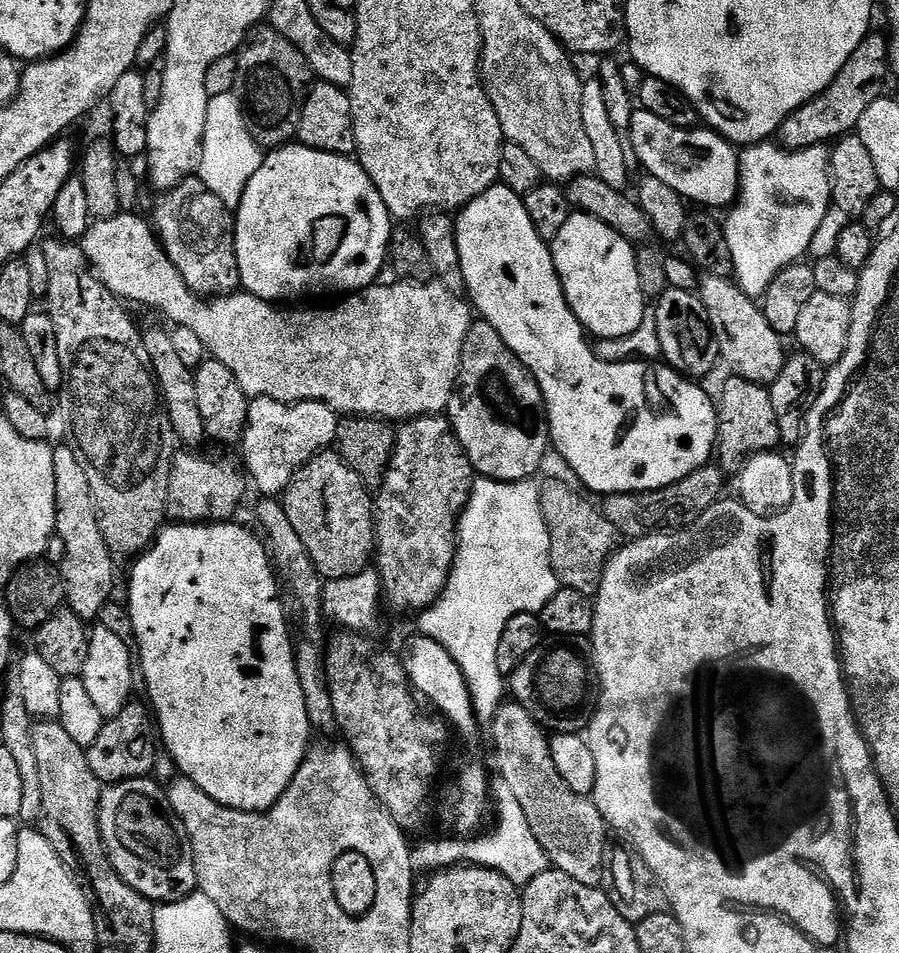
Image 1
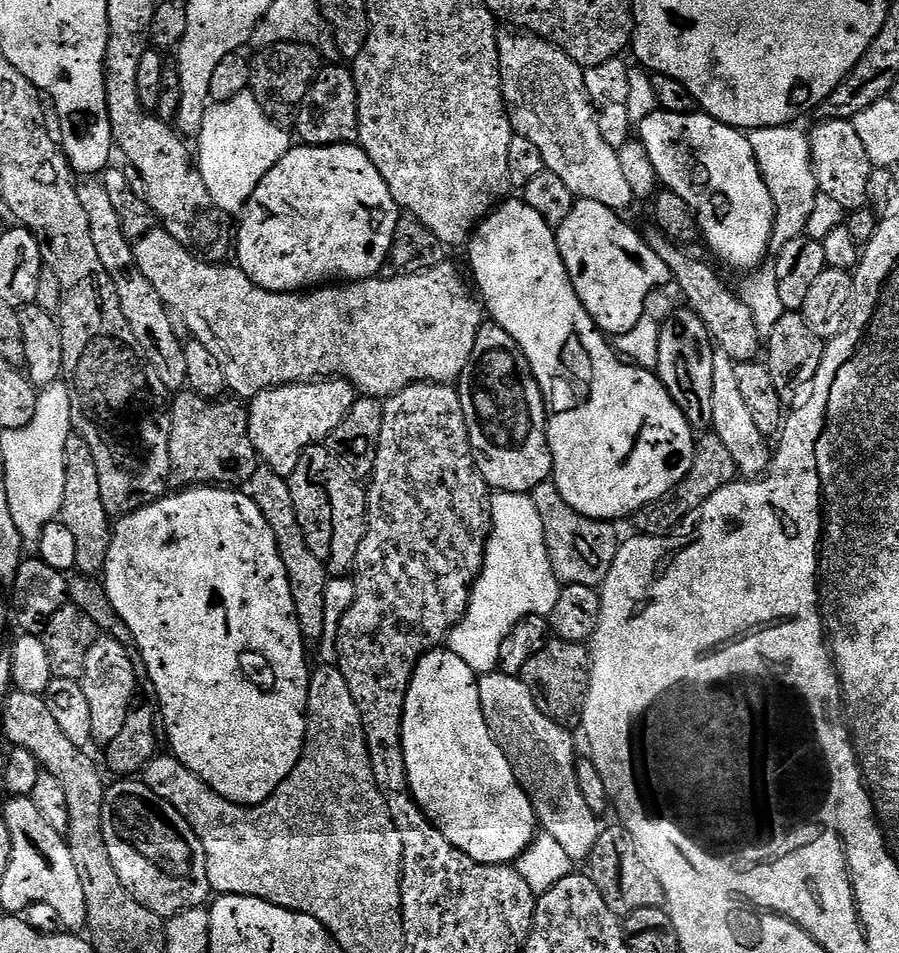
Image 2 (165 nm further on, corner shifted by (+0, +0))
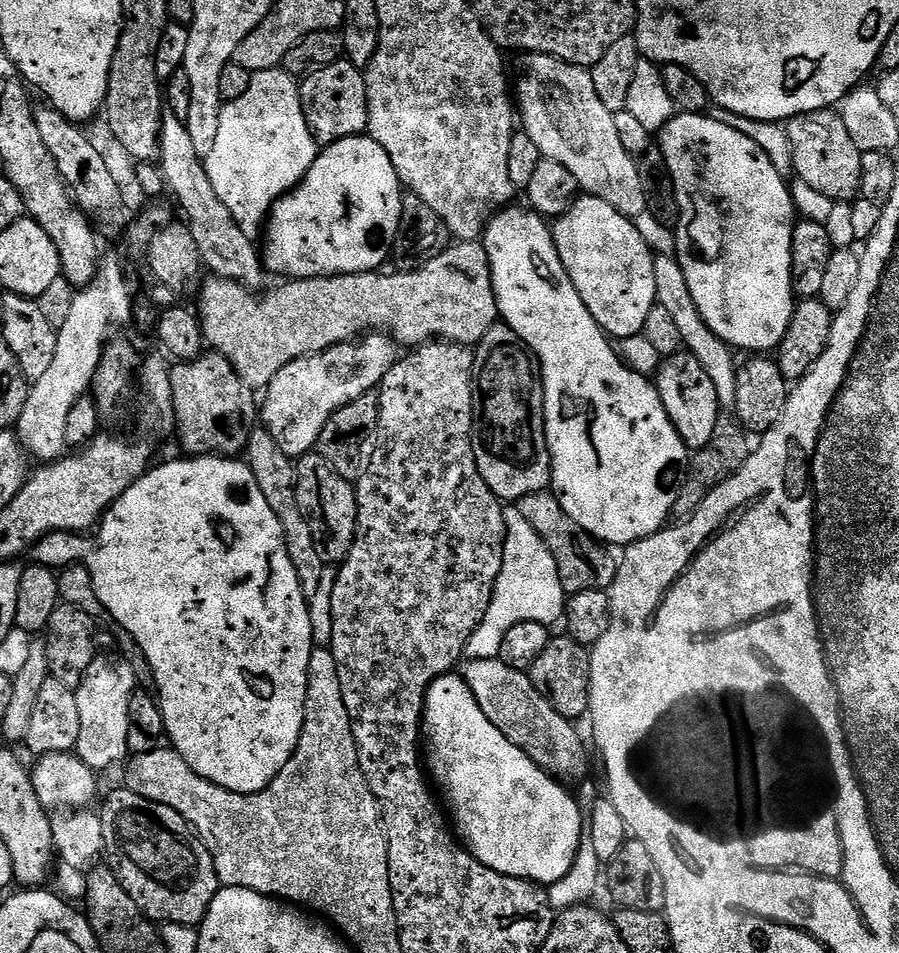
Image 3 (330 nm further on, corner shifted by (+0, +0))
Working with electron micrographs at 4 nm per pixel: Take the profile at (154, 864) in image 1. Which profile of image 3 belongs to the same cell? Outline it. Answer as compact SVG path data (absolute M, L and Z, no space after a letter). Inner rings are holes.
M120 786L98 808L102 818L104 851L126 894L153 922L199 926L222 885L214 870L214 858L200 837L174 810L134 794Z

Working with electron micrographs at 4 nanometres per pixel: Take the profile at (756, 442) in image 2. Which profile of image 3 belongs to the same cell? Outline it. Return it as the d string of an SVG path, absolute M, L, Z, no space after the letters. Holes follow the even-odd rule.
M662 254L656 256L654 262L654 286L656 287L656 302L666 306L666 311L672 315L674 323L682 334L682 345L687 351L702 362L706 374L710 374L710 382L714 382L714 390L718 390L718 402L721 409L732 410L736 407L736 395L738 394L738 382L736 381L736 370L738 360L735 360L733 349L729 348L714 330L706 324L702 314L698 312L698 306L694 306L694 298L690 298L690 286L686 286L686 274L682 266L676 261L675 255Z

